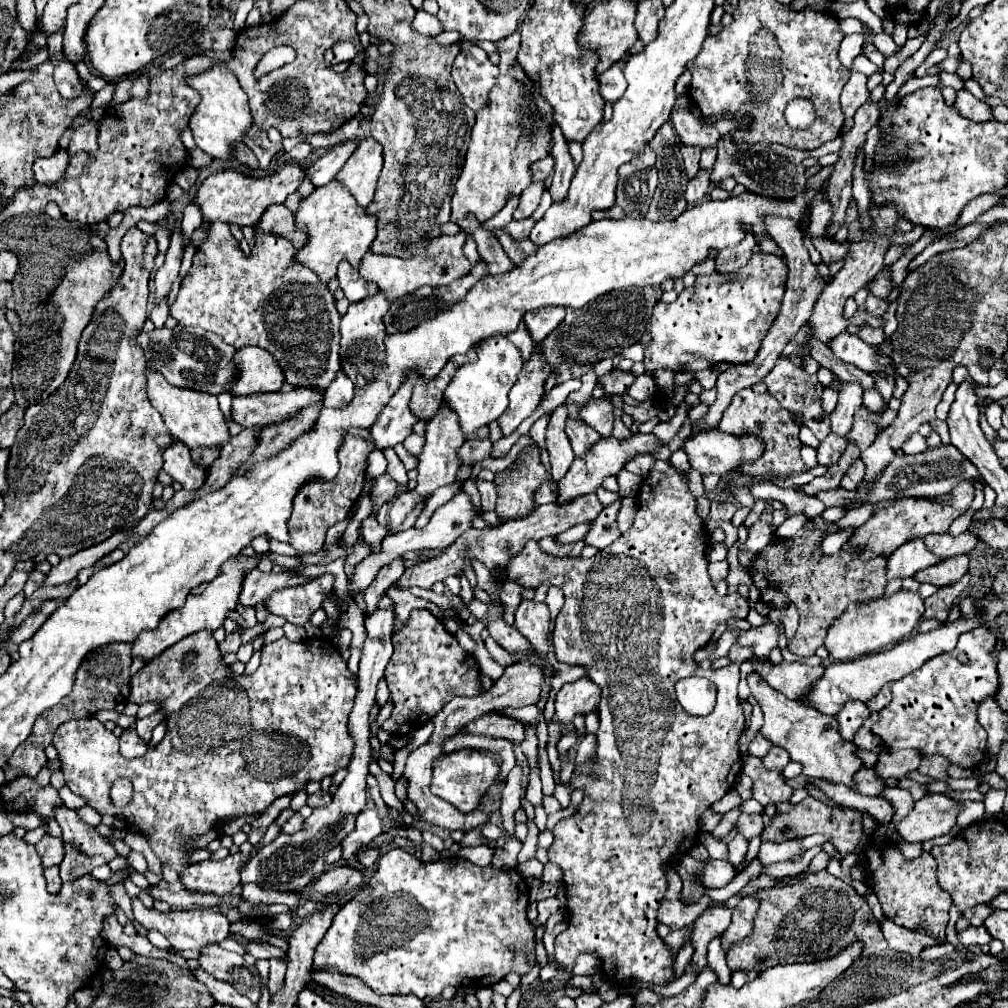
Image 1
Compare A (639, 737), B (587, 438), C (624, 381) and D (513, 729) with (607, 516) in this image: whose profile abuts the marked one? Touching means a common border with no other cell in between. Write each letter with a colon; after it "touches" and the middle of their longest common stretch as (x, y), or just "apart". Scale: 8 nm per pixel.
A: touches (610, 543)
B: apart
C: apart
D: apart

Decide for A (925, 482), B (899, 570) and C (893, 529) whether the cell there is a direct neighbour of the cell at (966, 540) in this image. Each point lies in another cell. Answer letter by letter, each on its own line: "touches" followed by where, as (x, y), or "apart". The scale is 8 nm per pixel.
A: apart
B: touches (929, 550)
C: touches (934, 533)

